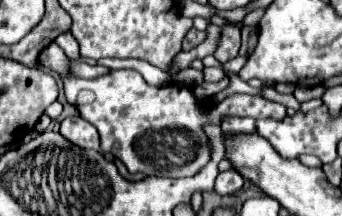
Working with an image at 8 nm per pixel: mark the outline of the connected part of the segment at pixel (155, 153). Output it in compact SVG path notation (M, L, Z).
M52 42L48 44L42 54L40 54L42 66L58 72L64 80L64 92L70 104L74 104L80 112L80 116L90 122L98 134L100 134L100 142L102 142L102 152L112 152L116 158L120 158L130 174L146 174L146 176L164 176L164 178L188 178L194 176L196 172L200 172L208 162L210 162L210 138L204 132L206 124L220 124L224 118L230 116L250 116L254 120L262 120L262 118L272 118L272 120L280 120L286 116L286 106L270 102L262 96L250 96L250 94L232 94L226 96L224 100L220 100L218 104L204 102L198 100L194 90L190 86L182 86L176 82L170 82L166 86L150 86L142 74L138 74L136 70L112 70L104 76L98 76L94 80L84 80L84 78L74 78L68 74L68 62L66 62L66 54L62 52L62 48Z

